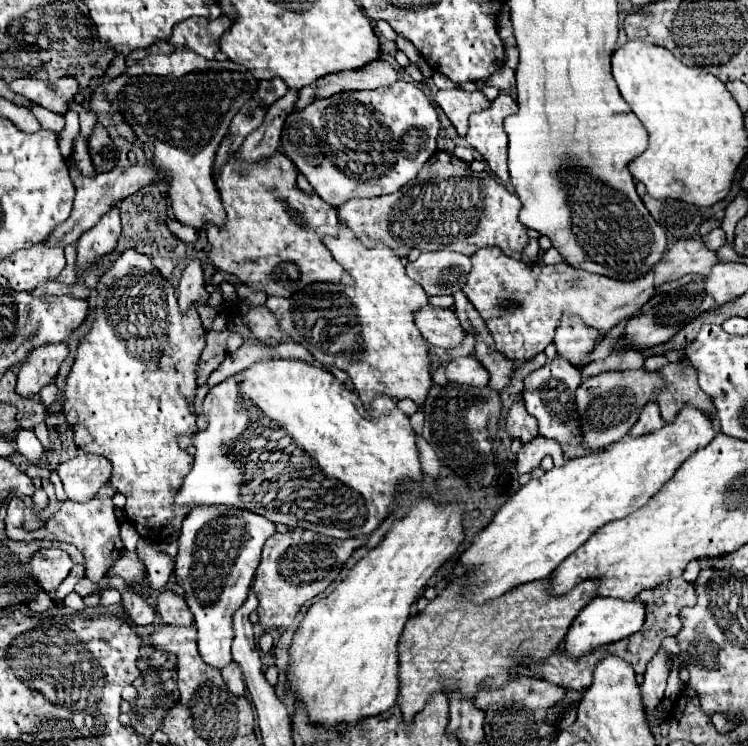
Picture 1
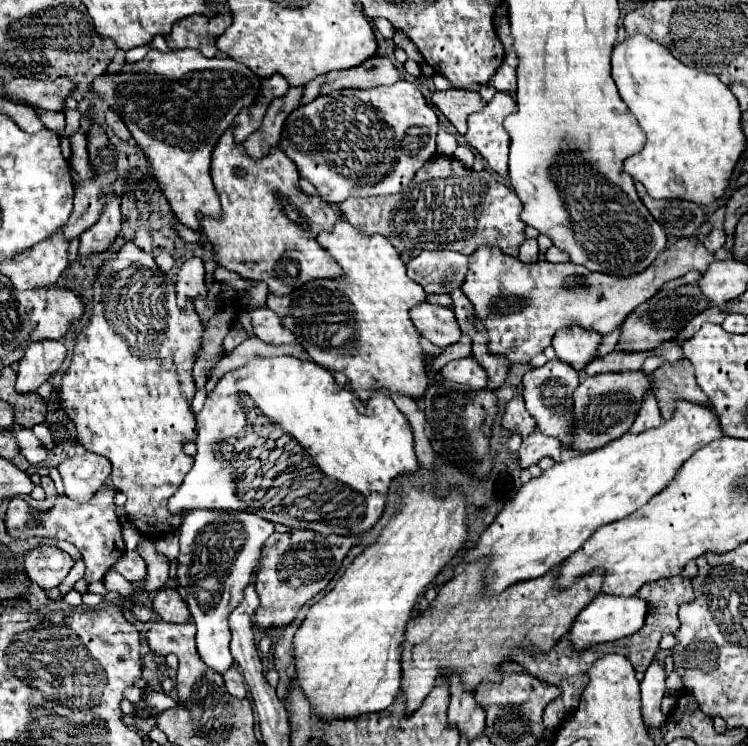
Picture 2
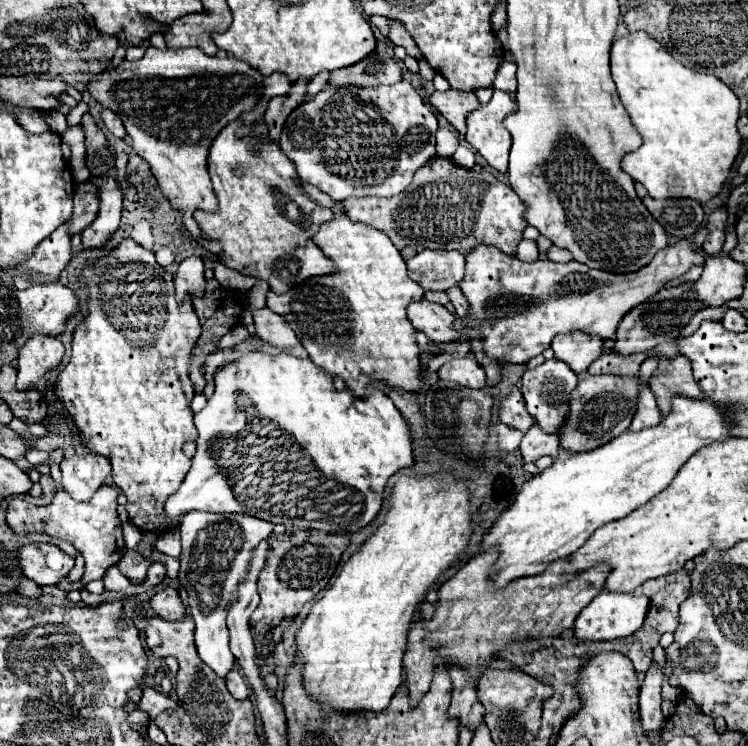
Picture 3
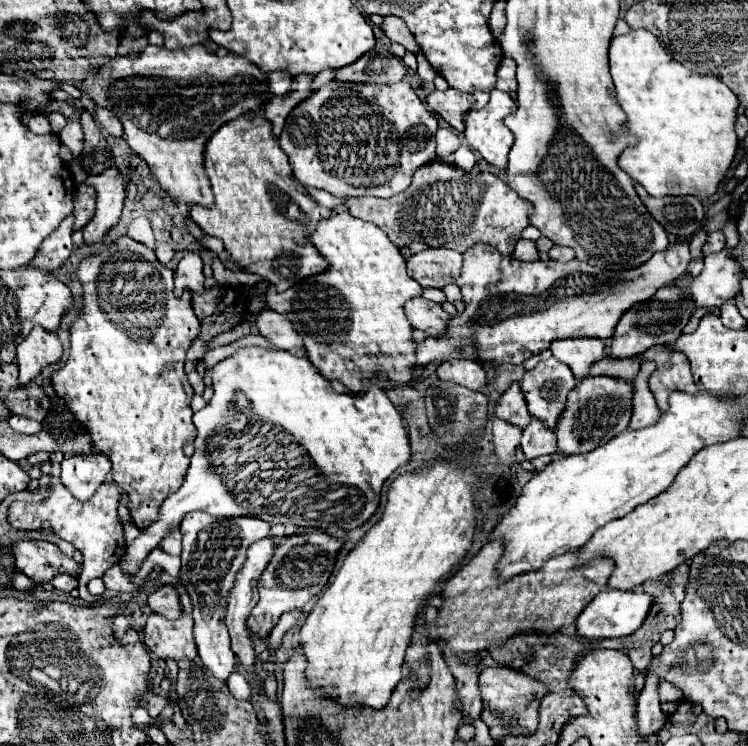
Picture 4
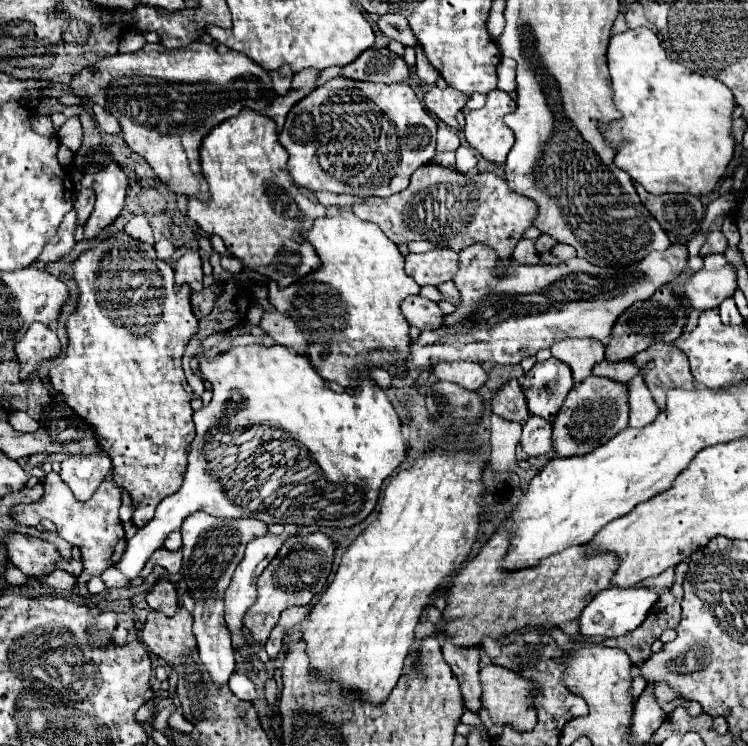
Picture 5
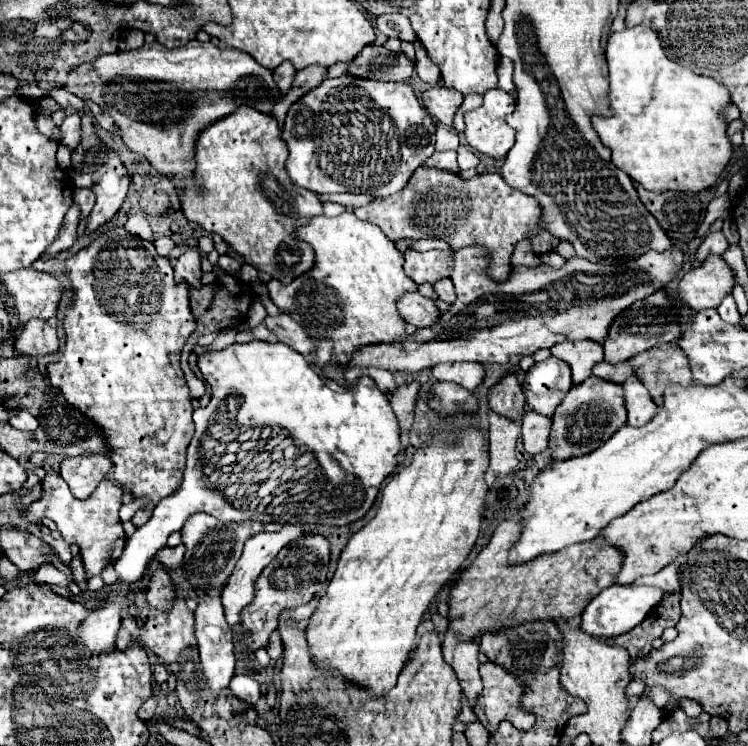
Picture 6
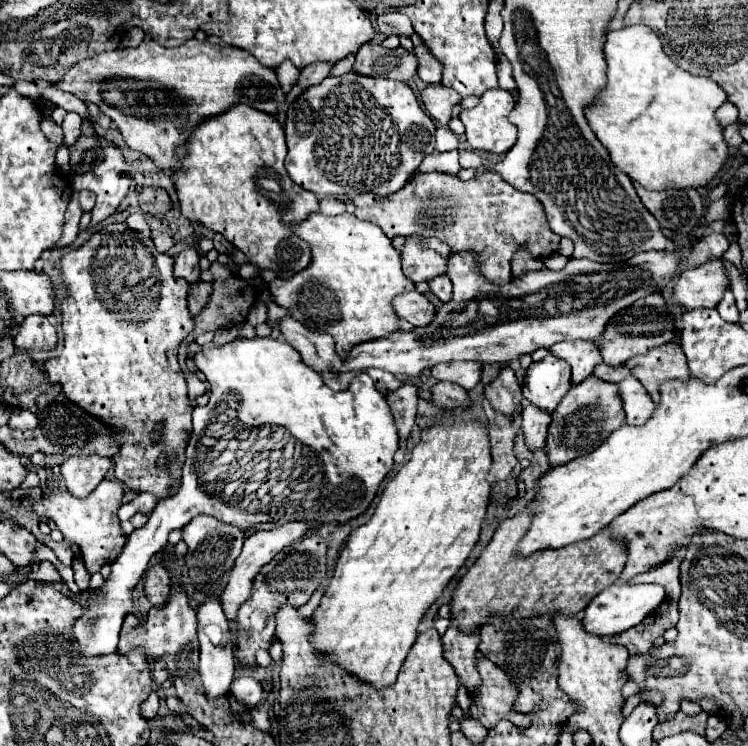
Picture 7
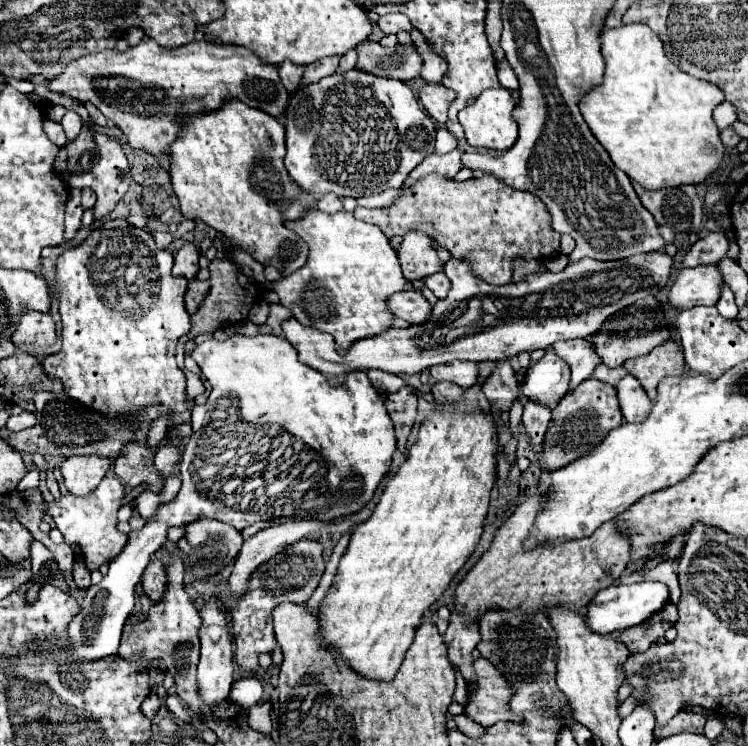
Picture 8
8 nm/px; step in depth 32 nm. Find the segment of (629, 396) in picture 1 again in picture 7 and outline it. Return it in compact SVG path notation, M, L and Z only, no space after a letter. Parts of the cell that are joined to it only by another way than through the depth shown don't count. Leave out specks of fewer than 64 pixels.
M594 376L584 380L580 386L572 386L562 398L558 408L552 412L552 424L546 438L546 458L548 466L556 468L568 464L574 458L586 456L592 448L598 448L610 432L624 424L624 410L620 404L620 390L616 384L602 382Z

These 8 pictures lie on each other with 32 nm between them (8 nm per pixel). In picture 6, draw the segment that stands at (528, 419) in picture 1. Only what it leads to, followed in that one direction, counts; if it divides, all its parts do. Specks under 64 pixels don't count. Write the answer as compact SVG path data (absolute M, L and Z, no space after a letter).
M512 372L504 374L500 378L500 382L496 382L490 390L488 390L488 400L490 400L490 408L496 414L508 416L510 420L518 420L524 414L524 394L522 394L522 386L518 384L516 376Z

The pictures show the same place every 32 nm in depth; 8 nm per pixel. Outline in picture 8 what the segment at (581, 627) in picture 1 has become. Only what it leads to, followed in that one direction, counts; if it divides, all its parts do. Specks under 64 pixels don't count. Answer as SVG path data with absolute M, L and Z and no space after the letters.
M636 582L636 584L612 584L604 590L600 590L586 612L586 622L588 626L598 632L598 634L608 634L616 630L624 630L636 624L642 624L648 620L648 616L656 614L664 604L668 604L670 592L668 586L662 582Z

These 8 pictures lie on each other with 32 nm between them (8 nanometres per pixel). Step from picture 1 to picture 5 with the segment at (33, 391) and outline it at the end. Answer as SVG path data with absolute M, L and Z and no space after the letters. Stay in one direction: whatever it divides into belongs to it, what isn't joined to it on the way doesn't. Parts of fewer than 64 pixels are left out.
M32 322L28 326L28 332L16 344L16 358L22 362L20 376L28 378L28 374L34 372L42 360L58 354L60 354L60 342L56 330L52 330L46 324Z

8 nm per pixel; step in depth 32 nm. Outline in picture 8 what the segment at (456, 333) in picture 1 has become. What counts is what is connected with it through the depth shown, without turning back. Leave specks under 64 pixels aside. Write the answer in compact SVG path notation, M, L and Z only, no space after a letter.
M404 290L396 292L388 298L388 308L396 318L402 318L410 324L422 324L428 320L432 306L418 290Z

